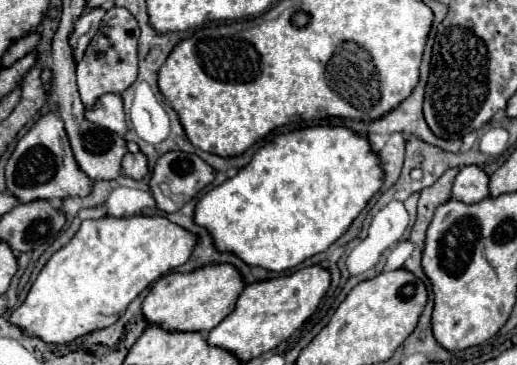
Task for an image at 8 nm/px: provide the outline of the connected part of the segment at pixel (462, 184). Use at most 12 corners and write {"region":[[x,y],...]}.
{"region":[[477,165],[459,169],[453,197],[475,203],[489,195],[489,175]]}

